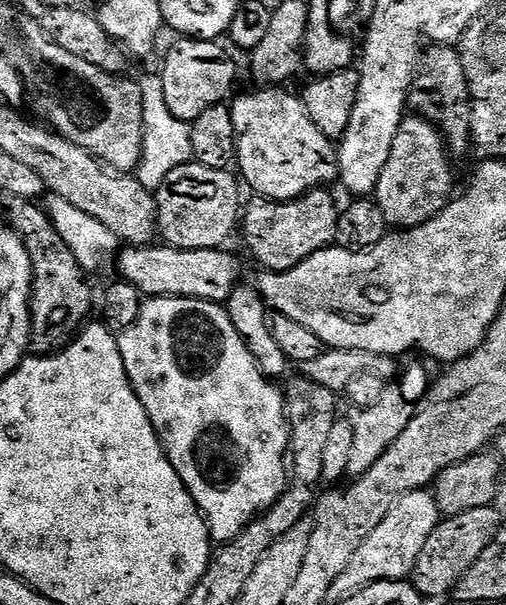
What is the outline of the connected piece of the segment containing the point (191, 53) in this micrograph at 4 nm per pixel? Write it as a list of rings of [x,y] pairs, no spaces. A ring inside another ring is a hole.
[[[179,39],[176,41],[179,42],[168,51],[167,58],[163,61],[163,74],[158,74],[157,80],[163,88],[165,107],[177,119],[190,123],[197,119],[197,115],[209,111],[209,107],[222,105],[232,96],[231,88],[235,85],[235,65],[227,58],[227,53],[219,46],[218,40]]]

